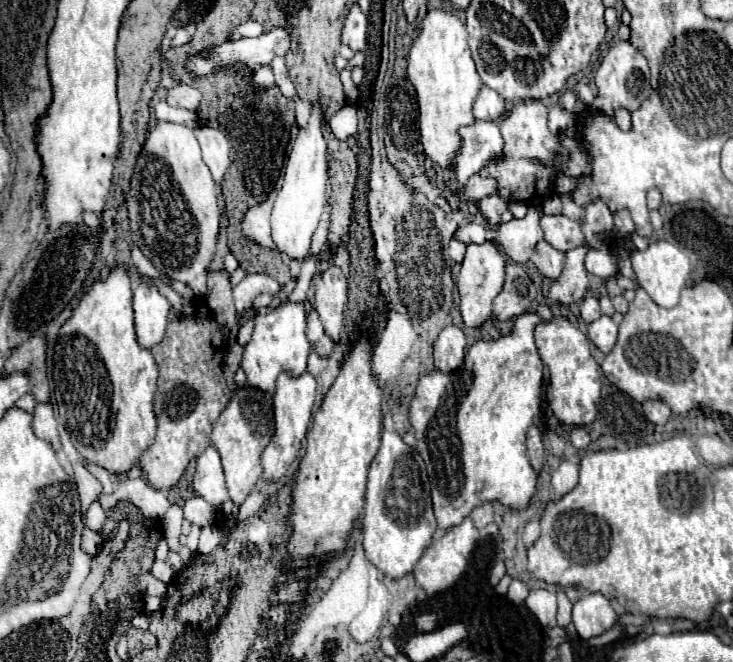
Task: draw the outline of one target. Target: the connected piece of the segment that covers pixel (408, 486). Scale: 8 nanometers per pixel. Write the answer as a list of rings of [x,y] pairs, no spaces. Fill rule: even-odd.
[[[384,430],[380,450],[370,464],[366,504],[364,504],[364,516],[362,516],[362,536],[364,536],[364,550],[366,550],[368,560],[386,578],[400,580],[412,572],[414,564],[420,560],[424,550],[432,544],[436,530],[438,530],[438,524],[436,524],[436,518],[432,512],[430,484],[428,484],[428,476],[426,476],[426,468],[424,468],[422,458],[410,446],[406,446],[402,442],[400,434]]]

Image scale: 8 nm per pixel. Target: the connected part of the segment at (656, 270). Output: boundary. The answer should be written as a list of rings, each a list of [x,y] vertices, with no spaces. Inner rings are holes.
[[[654,240],[654,242],[650,242],[650,246],[646,250],[634,252],[632,266],[634,266],[636,278],[638,278],[638,286],[642,286],[652,296],[652,300],[662,308],[672,308],[678,304],[680,292],[688,284],[690,272],[692,272],[690,258],[666,240]]]

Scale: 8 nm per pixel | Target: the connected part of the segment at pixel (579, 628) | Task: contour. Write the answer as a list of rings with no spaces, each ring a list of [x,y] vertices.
[[[588,594],[574,604],[572,622],[580,638],[588,640],[592,636],[600,636],[616,624],[616,612],[610,606],[608,598],[602,594]]]

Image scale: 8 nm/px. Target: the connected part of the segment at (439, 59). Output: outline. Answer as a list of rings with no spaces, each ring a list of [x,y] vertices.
[[[432,10],[426,14],[420,36],[408,56],[408,80],[418,92],[418,126],[426,156],[440,168],[454,168],[454,160],[462,146],[458,130],[476,122],[472,116],[472,104],[482,88],[482,80],[470,56],[466,26],[456,14],[444,10]]]

